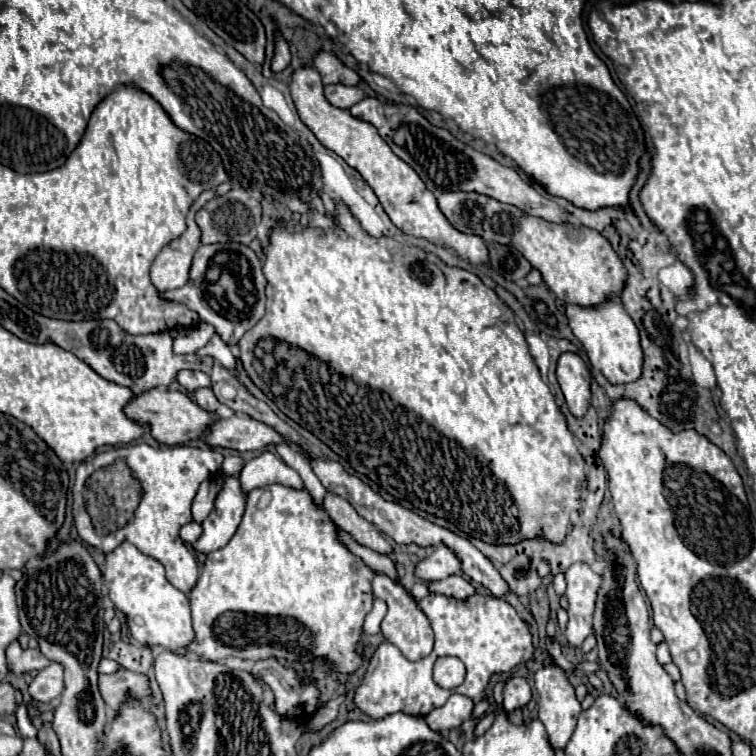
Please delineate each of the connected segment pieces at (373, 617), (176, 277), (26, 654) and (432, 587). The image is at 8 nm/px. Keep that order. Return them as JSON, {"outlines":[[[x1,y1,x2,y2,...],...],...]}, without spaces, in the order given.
{"outlines":[[[375,609,375,611,371,611,371,615,369,613,366,615,364,619,364,624,363,624,363,632,365,634,371,635,371,633,377,633,379,631,379,621,381,621,381,617,379,617,381,613]],[[205,191,199,195,199,199,191,205,187,213,187,231,179,239,165,245,157,255,157,259,153,261,151,283,161,293,189,283,189,267,197,247,201,245,201,229,195,223,195,213,213,197,215,197,213,191]],[[11,643,7,647,7,665,13,673,29,673,29,671,39,671,45,669,51,661,41,655,39,649,25,649,17,653,17,643]],[[451,575,441,581,431,581,431,583,427,583,427,589,431,593,441,593,441,595,455,597,455,599,467,599,469,595,475,593,473,585,467,583,461,575]]]}

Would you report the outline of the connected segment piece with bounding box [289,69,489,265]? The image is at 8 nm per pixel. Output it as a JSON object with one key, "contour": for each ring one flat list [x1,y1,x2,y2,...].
{"contour":[[297,69,291,77,289,87,291,87,291,97,301,121,313,131,313,135,319,139,323,147,337,153,349,167,361,173,361,177,369,183,369,187,379,197,389,219,405,235,423,237,423,239,429,239,431,243,453,249,461,259,473,265,489,265,487,247,483,239,477,235,459,233,455,227,451,227,451,223,445,219,445,215,437,207,437,199,433,197,433,193,425,187,419,175,389,149,389,145,381,139,379,131,371,123,349,115,347,109,333,107,325,99,323,81,317,69]]}

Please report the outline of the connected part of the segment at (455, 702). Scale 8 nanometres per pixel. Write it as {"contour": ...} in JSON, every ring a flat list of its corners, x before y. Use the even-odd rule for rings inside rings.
{"contour":[[453,693,453,695,449,697,449,701,447,701,443,707,433,709,433,711,425,717,425,721,427,721,427,725,429,725,433,731,437,731,437,733,441,733,441,731,451,731,451,729,459,727,463,721,467,721,469,715,471,715,471,711,473,711,473,701,471,701,469,697,465,697,465,695]]}

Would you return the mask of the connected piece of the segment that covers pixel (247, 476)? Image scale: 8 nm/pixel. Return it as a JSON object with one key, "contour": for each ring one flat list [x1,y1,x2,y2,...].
{"contour":[[265,451,259,457,249,459,239,471,239,483,241,483,243,493,249,493,257,487,265,487,271,483,283,483,295,489,303,487,303,481,297,475,297,471,285,465,285,461,281,461,279,455,271,451]]}

